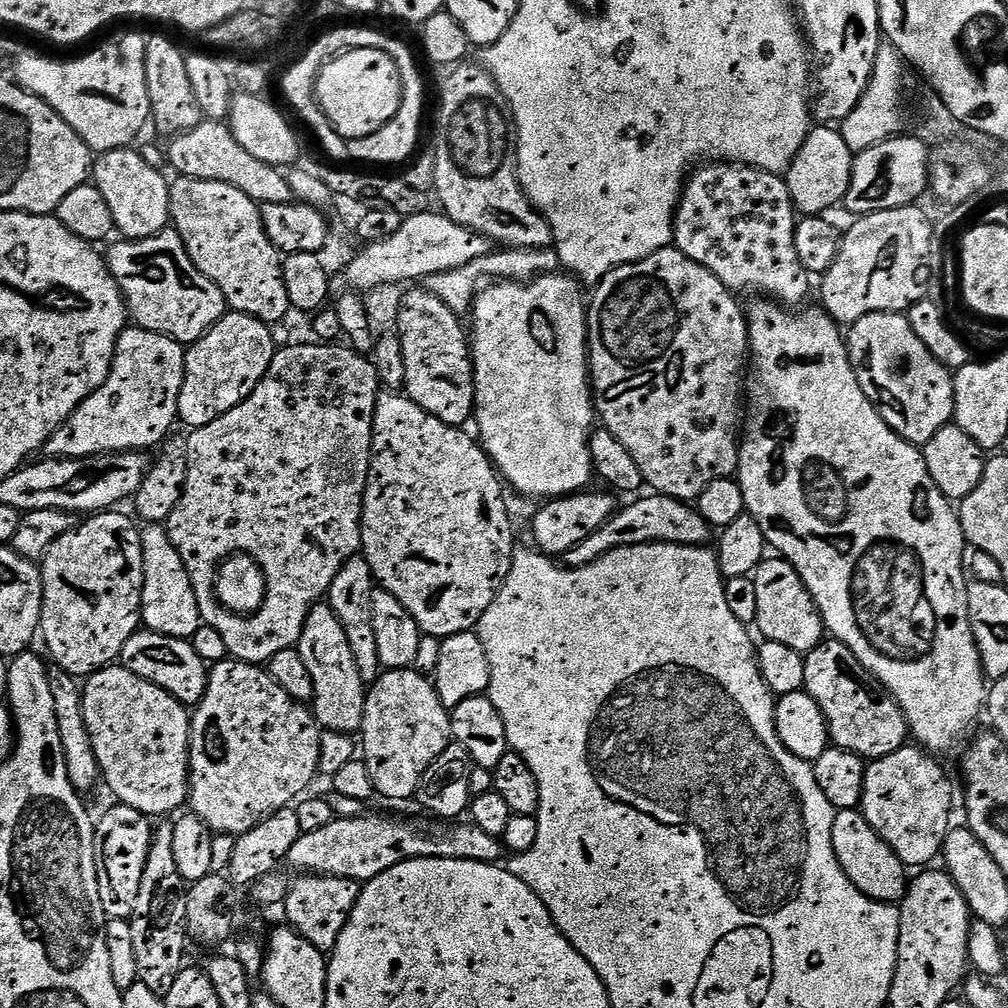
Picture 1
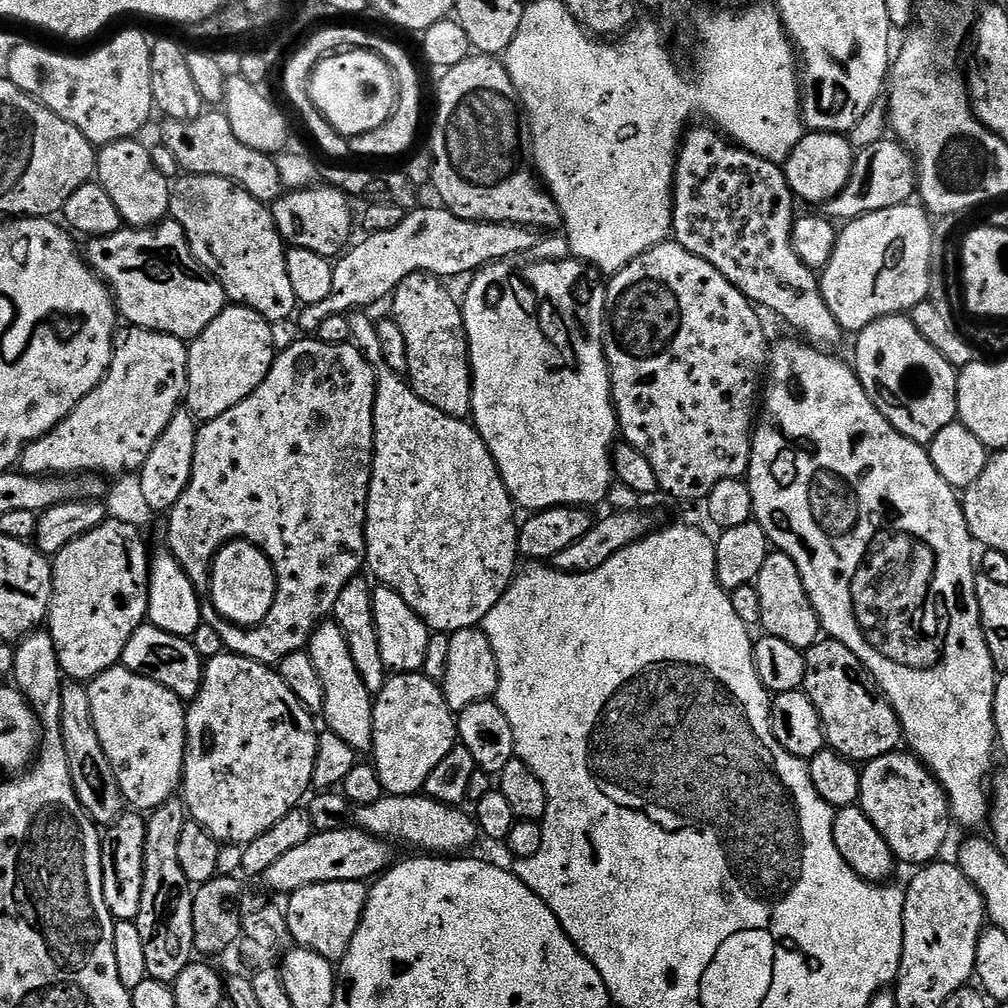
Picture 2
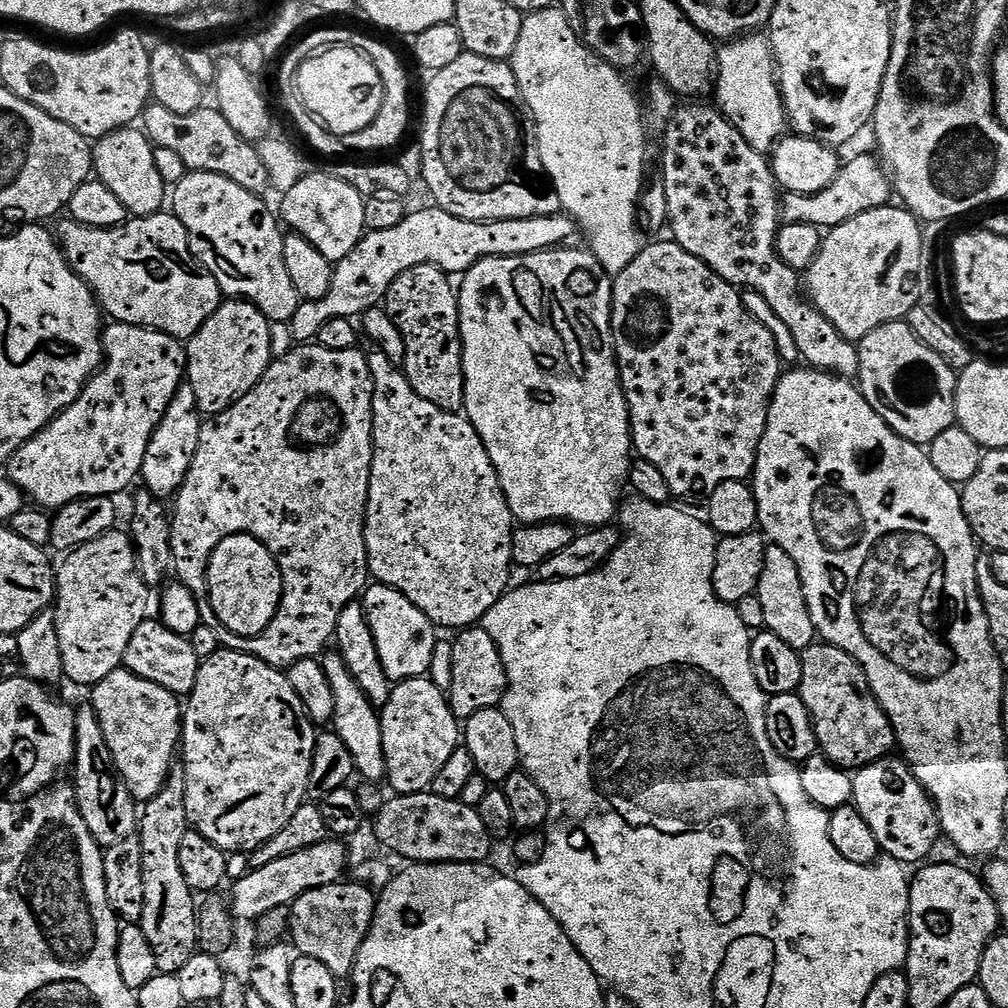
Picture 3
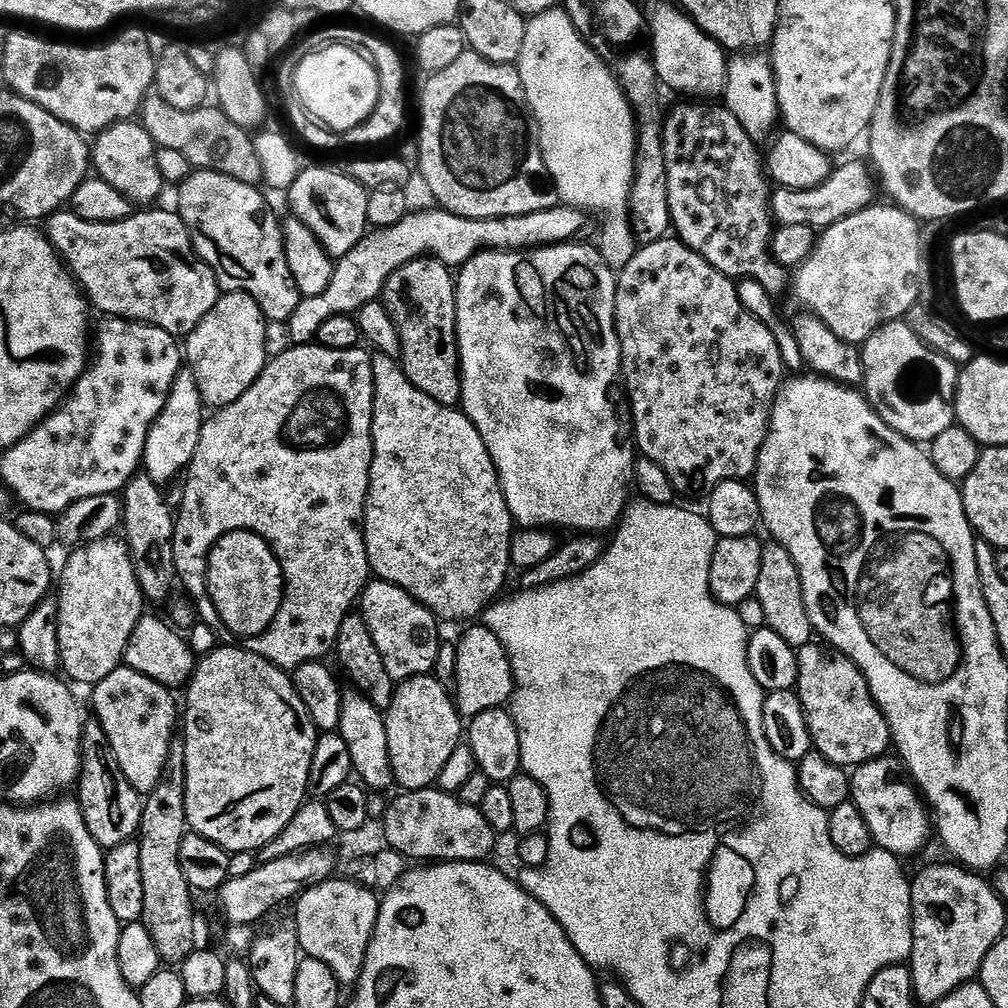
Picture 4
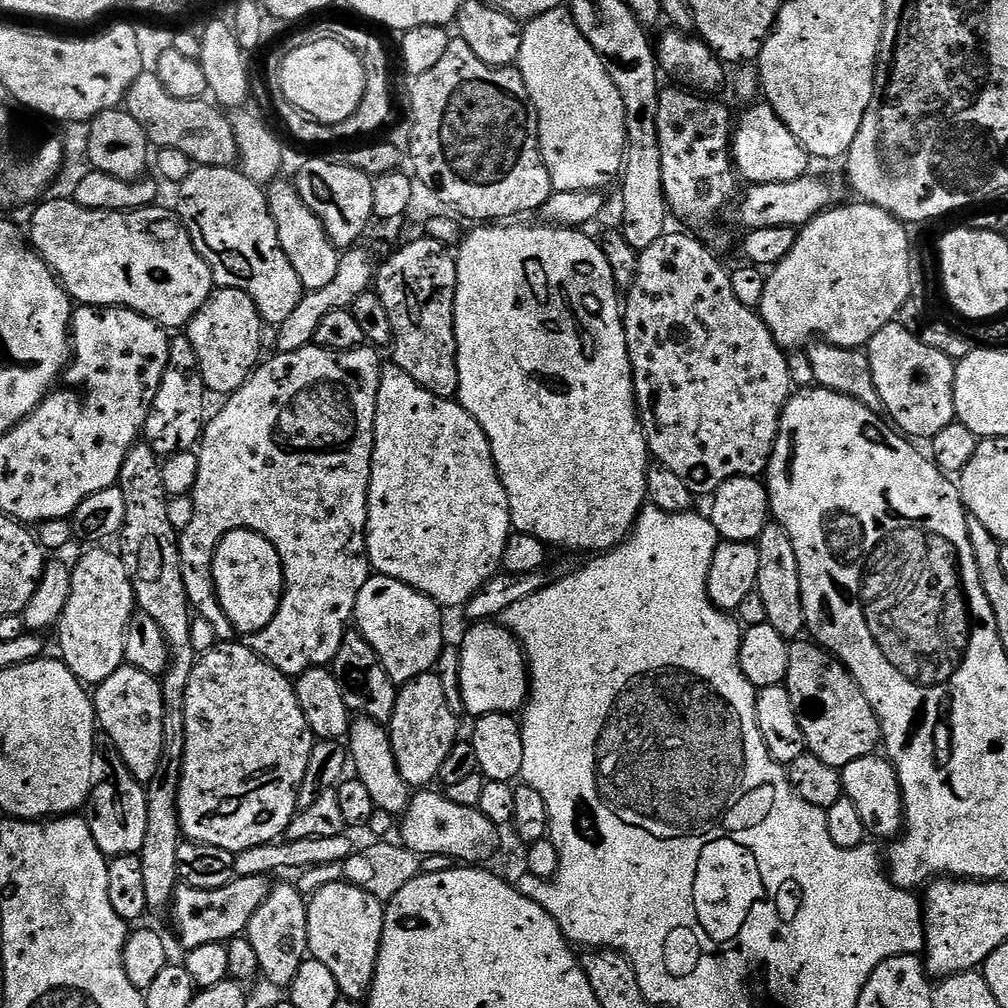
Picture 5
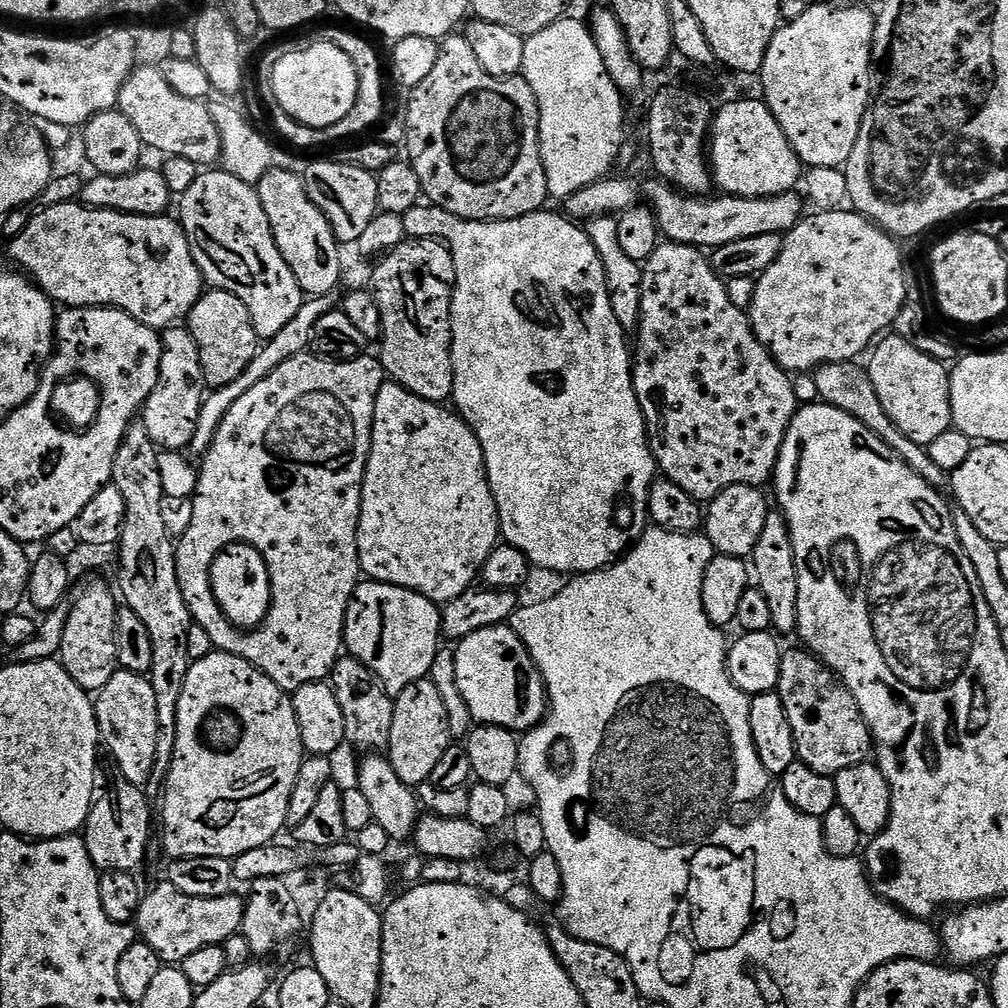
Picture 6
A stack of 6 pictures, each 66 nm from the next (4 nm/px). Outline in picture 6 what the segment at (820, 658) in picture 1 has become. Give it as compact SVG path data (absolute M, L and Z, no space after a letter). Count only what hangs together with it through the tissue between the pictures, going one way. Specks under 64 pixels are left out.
M803 647L800 648L792 648L789 652L788 649L781 651L780 677L776 683L775 691L786 710L786 718L790 722L790 730L794 734L799 763L806 764L825 774L835 774L853 763L854 758L863 757L860 755L867 748L869 751L872 734L868 730L868 723L858 710L858 702L854 702L850 690L840 681L840 677L819 656L812 655Z

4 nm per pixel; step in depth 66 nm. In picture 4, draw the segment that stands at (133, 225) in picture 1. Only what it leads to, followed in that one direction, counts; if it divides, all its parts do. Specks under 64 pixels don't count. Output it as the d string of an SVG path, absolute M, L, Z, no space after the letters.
M122 120L119 124L111 124L95 140L90 148L90 164L99 179L110 182L118 194L136 206L151 205L148 204L151 200L159 198L164 188L164 176L160 173L160 160L156 157L158 146L140 123Z

